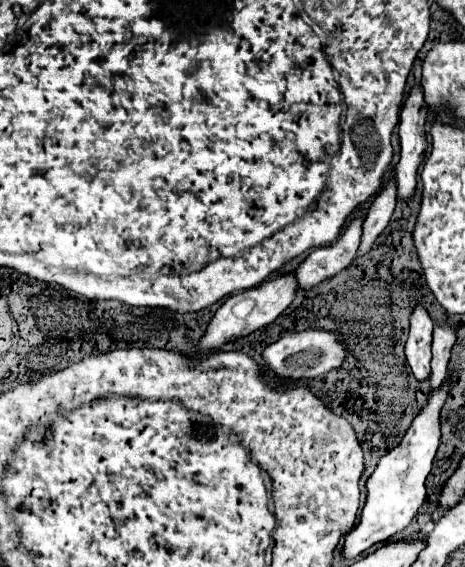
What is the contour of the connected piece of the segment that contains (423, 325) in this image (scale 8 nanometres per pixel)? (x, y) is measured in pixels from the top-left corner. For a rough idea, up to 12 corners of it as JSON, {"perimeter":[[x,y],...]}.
{"perimeter":[[423,304],[409,316],[407,364],[417,380],[431,374],[433,320]]}

